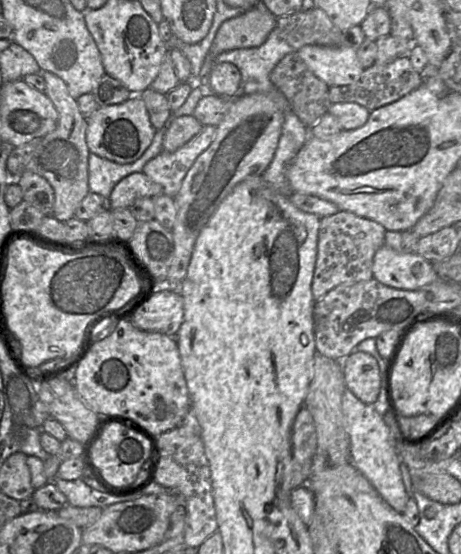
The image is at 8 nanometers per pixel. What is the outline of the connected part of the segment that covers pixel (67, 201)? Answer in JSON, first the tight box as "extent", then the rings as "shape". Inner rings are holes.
{"extent":[24,71,90,222],"shape":[[[41,71],[39,74],[46,82],[44,93],[58,112],[58,122],[56,129],[41,139],[40,145],[32,153],[24,171],[36,173],[49,182],[55,195],[52,215],[57,220],[66,222],[74,218],[77,207],[90,192],[88,172],[90,151],[86,143],[88,123],[79,110],[77,100],[69,94],[65,82],[49,71]]]}

